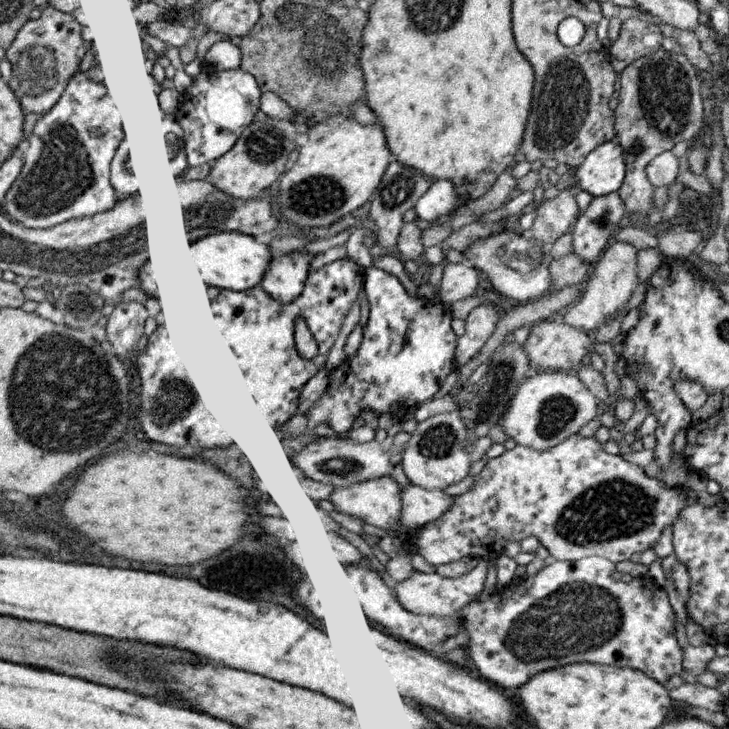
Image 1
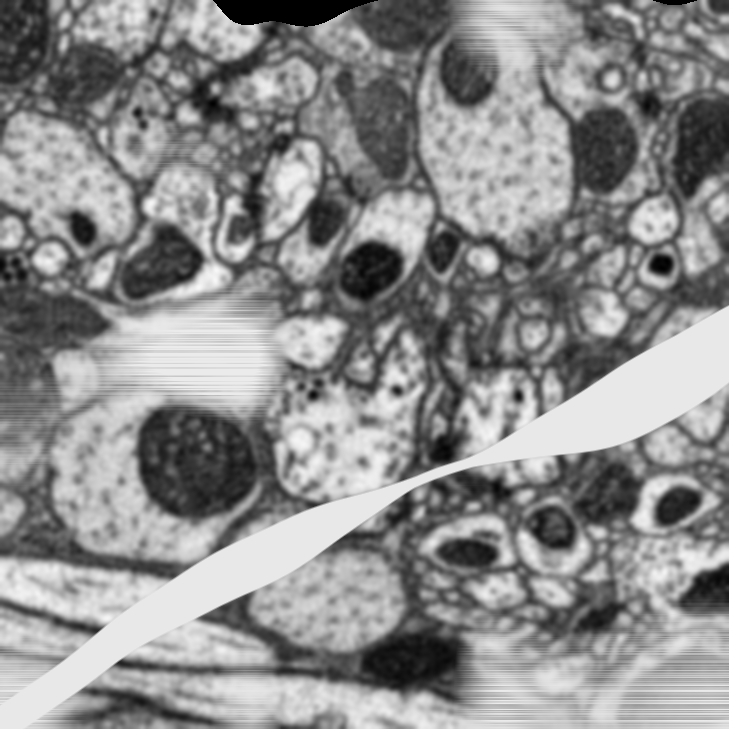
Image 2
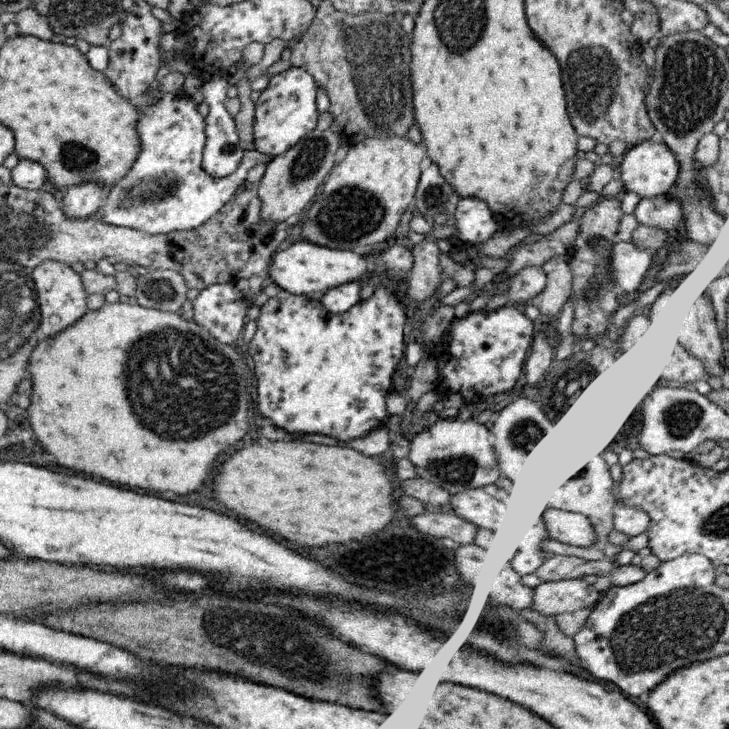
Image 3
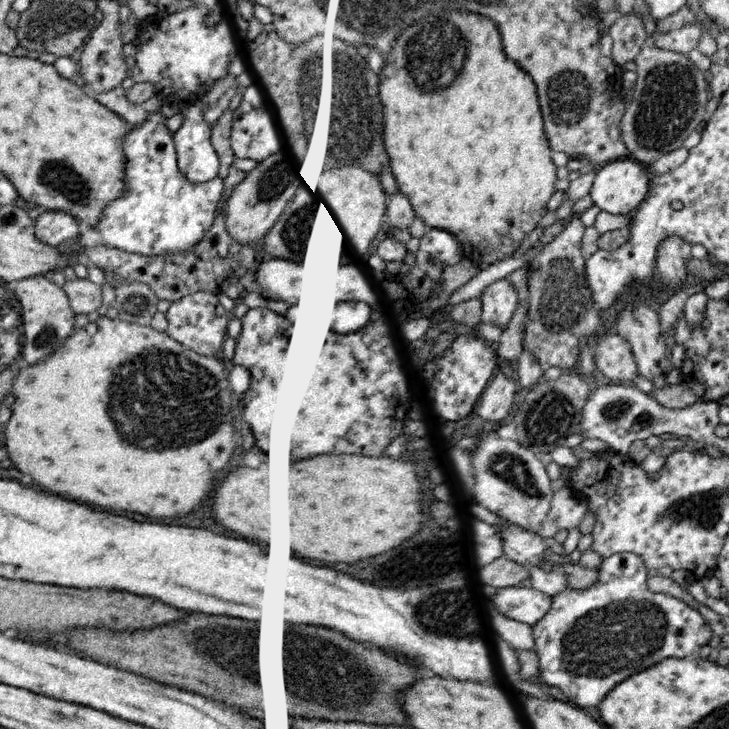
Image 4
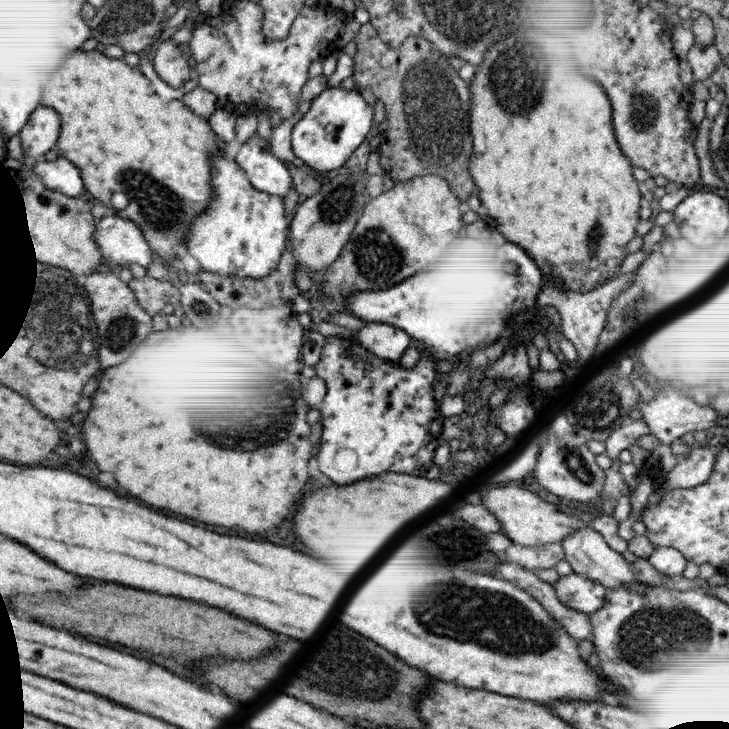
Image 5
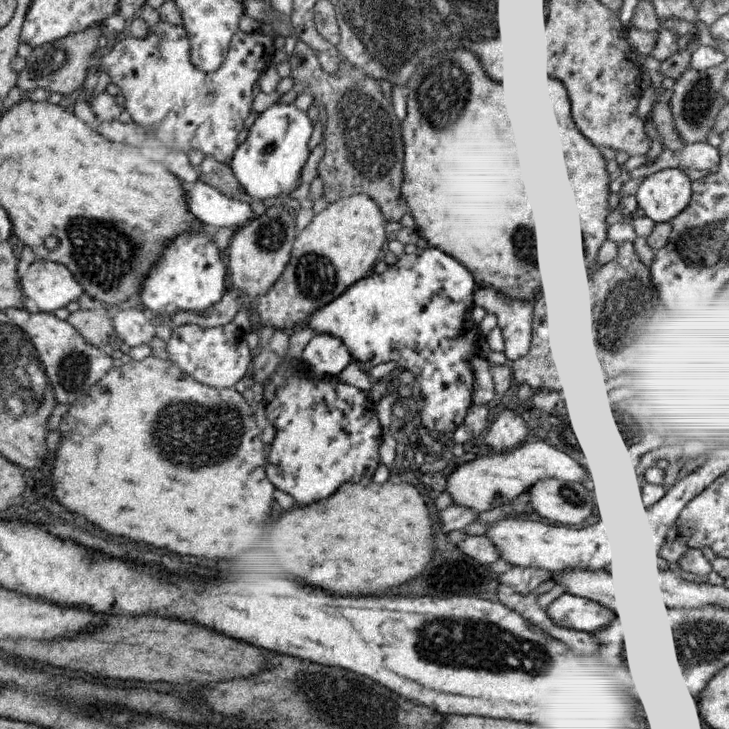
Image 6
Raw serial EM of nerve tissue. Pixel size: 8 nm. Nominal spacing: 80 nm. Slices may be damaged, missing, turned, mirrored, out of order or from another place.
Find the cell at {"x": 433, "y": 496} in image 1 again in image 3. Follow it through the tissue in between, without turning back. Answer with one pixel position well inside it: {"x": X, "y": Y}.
{"x": 571, "y": 528}

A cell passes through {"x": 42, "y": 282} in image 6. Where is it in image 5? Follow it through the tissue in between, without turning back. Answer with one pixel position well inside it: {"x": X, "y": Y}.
{"x": 122, "y": 242}

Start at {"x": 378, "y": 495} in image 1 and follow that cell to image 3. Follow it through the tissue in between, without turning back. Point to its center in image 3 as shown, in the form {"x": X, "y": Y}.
{"x": 491, "y": 508}

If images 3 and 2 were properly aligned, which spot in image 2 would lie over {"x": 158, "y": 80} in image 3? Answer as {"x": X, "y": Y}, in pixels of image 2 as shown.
{"x": 164, "y": 156}

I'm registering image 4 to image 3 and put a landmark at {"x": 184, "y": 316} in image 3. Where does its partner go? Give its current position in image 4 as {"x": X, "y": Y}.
{"x": 161, "y": 330}

